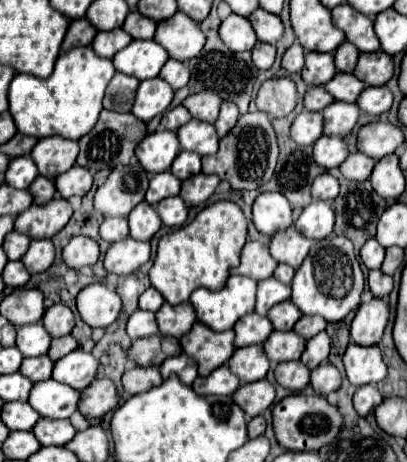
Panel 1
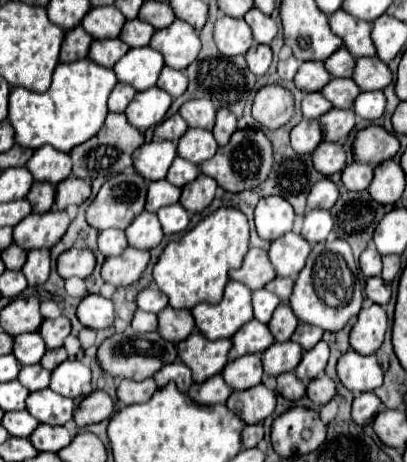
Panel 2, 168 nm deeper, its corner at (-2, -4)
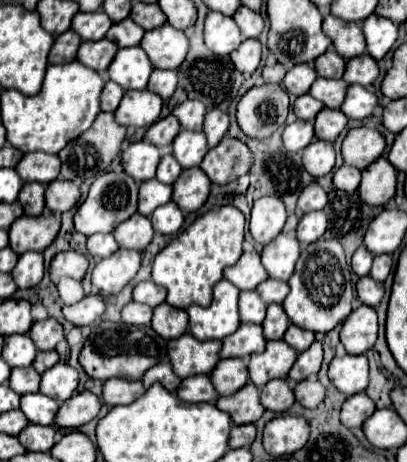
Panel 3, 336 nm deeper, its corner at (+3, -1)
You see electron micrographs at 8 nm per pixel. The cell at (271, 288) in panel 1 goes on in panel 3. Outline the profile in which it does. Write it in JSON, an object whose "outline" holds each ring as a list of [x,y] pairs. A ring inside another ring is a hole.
{"outline":[[[242,291],[238,299],[238,309],[240,309],[240,319],[242,321],[252,321],[252,323],[262,323],[266,317],[266,303],[256,291]]]}

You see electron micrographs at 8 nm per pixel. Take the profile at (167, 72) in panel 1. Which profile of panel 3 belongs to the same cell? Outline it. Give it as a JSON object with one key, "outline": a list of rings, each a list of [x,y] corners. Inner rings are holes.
{"outline":[[[154,69],[150,75],[150,81],[148,81],[148,89],[158,93],[162,99],[172,97],[176,85],[178,85],[176,71],[166,71],[166,69]]]}

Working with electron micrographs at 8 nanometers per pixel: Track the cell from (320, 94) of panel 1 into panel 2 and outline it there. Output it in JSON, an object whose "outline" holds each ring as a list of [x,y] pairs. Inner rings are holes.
{"outline":[[[313,92],[313,94],[305,94],[303,98],[303,104],[301,104],[301,110],[303,110],[303,116],[313,120],[313,118],[319,118],[321,114],[329,112],[333,106],[329,100],[325,100],[321,96],[321,92]]]}

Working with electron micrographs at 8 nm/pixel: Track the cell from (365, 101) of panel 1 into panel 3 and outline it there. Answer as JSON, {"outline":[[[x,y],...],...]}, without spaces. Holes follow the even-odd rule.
{"outline":[[[350,85],[340,109],[348,119],[366,119],[372,115],[376,105],[378,105],[378,99],[370,89],[360,85]]]}

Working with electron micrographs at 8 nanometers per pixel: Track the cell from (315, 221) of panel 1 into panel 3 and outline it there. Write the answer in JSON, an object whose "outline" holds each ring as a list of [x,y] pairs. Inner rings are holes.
{"outline":[[[322,211],[306,213],[298,223],[298,241],[302,245],[318,241],[324,235],[326,225],[328,225],[328,221],[326,221],[326,215]]]}

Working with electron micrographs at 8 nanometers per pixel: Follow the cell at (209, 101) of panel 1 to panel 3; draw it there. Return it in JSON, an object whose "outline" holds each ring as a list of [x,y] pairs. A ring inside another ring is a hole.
{"outline":[[[184,101],[172,113],[178,117],[182,129],[202,131],[202,123],[204,123],[204,115],[206,115],[202,101]]]}

